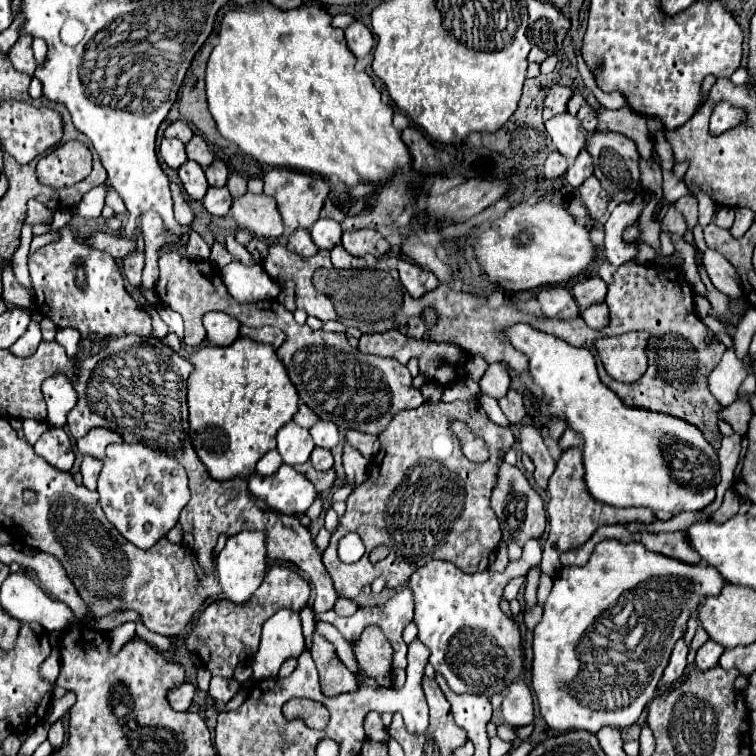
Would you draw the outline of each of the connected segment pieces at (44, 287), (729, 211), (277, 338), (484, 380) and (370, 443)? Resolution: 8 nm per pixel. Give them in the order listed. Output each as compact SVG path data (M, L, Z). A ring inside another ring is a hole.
M64 226L60 232L62 238L58 242L46 244L28 256L34 304L42 316L48 316L56 328L70 326L80 330L82 338L92 332L100 334L98 338L122 334L150 336L150 318L142 310L138 312L136 300L126 292L116 260L106 252L86 246L70 226Z
M722 206L715 217L715 224L721 228L730 229L735 220L735 209Z
M242 326L240 336L250 338L254 342L266 342L274 348L278 348L284 342L284 332L280 332L278 328L248 328L248 326Z
M502 362L490 364L488 370L484 372L484 376L480 378L482 394L492 396L496 400L502 398L508 392L508 386L510 386L510 376L508 376L508 370Z
M344 430L342 438L368 460L372 460L376 456L378 448L380 448L376 436L368 436L368 434L362 434L362 432L356 432L356 430Z

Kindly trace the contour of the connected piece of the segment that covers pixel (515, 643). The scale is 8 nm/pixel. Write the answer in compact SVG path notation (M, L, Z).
M532 538L524 544L522 558L510 562L502 574L466 574L448 560L432 560L410 576L406 586L414 596L418 640L430 650L430 664L444 676L452 692L490 698L504 694L504 690L524 674L520 624L500 610L500 598L504 584L540 564L540 556L540 538Z

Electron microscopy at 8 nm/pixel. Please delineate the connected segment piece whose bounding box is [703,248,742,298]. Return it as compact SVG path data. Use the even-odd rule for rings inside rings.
M707 248L703 253L704 264L706 264L706 270L710 274L710 280L712 284L728 294L730 298L738 298L742 296L742 286L740 286L740 274L738 274L738 268L734 268L722 254L718 254L716 250Z

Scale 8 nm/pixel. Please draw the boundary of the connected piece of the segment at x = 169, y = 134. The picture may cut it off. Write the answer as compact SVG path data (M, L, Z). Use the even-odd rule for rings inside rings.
M178 120L178 122L172 122L172 124L166 128L164 136L166 136L166 138L180 138L180 140L186 144L186 142L194 136L194 132L192 132L190 124L186 124L184 120Z

